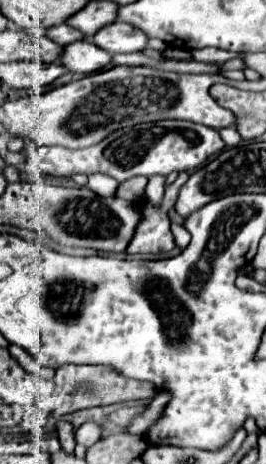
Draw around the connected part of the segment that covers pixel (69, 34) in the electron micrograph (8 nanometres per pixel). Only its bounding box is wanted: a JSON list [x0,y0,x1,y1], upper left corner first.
[45,25,83,45]

